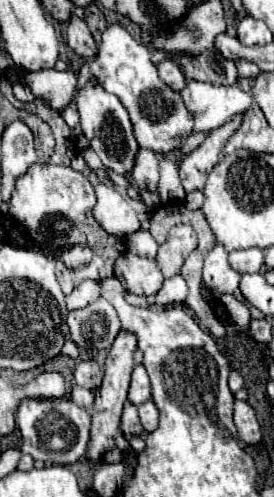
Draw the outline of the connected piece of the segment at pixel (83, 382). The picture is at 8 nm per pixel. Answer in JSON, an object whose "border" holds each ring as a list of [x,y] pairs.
{"border":[[[94,359],[80,361],[74,369],[74,381],[86,389],[98,389],[102,383],[102,371]]]}

